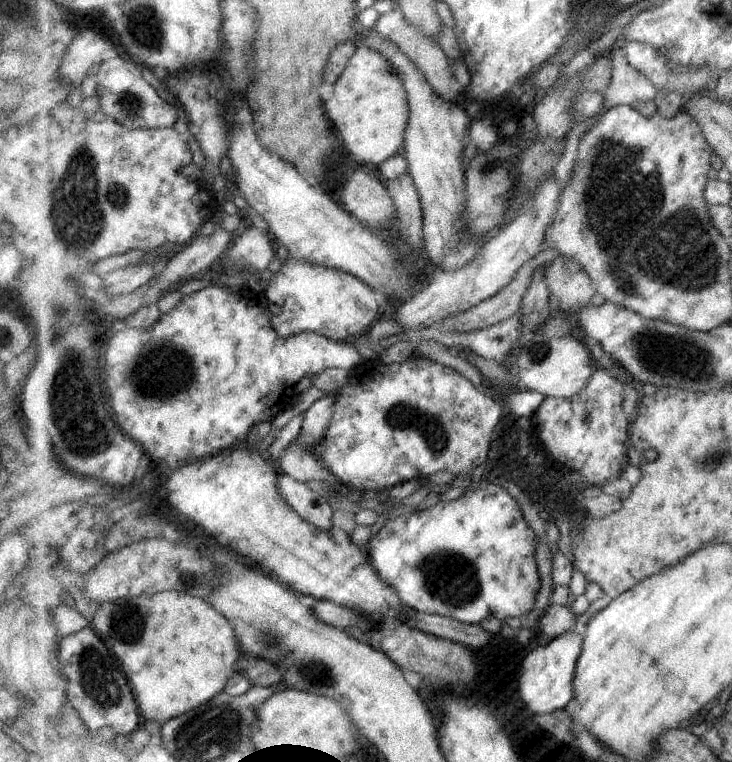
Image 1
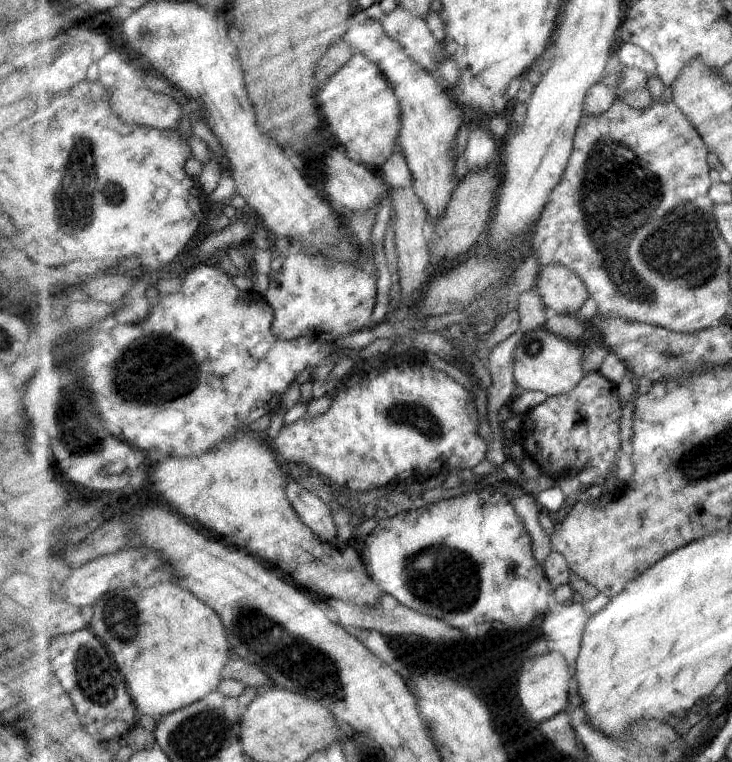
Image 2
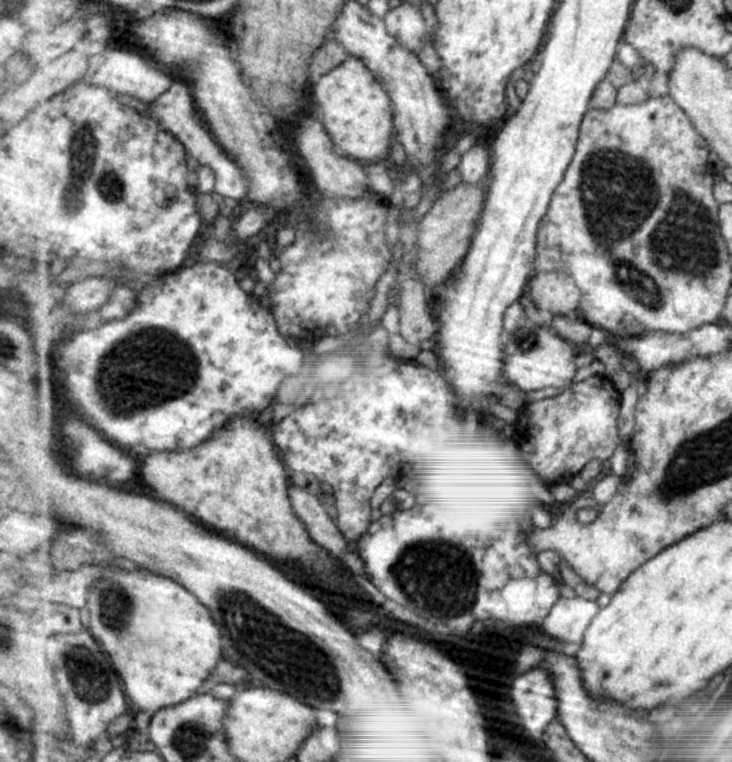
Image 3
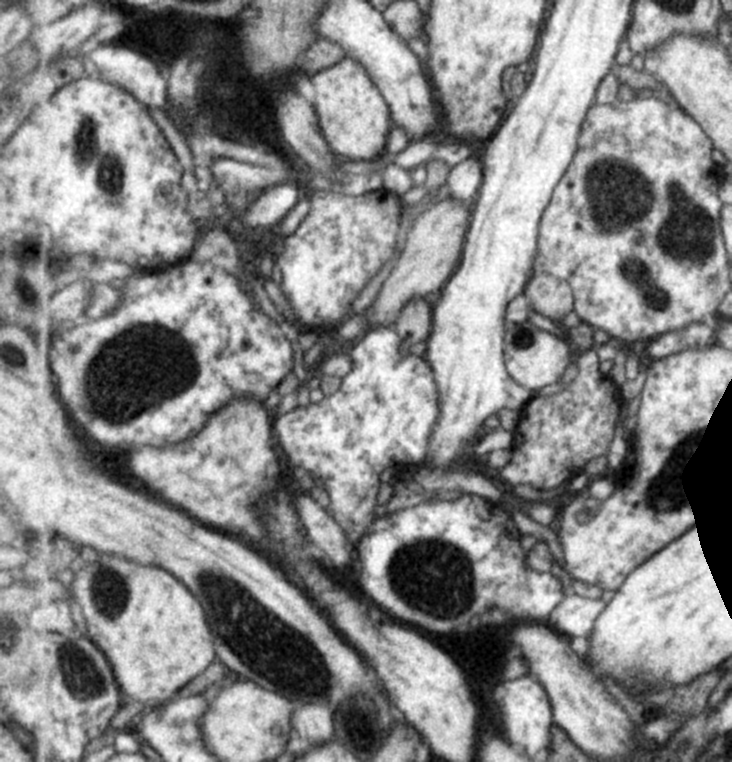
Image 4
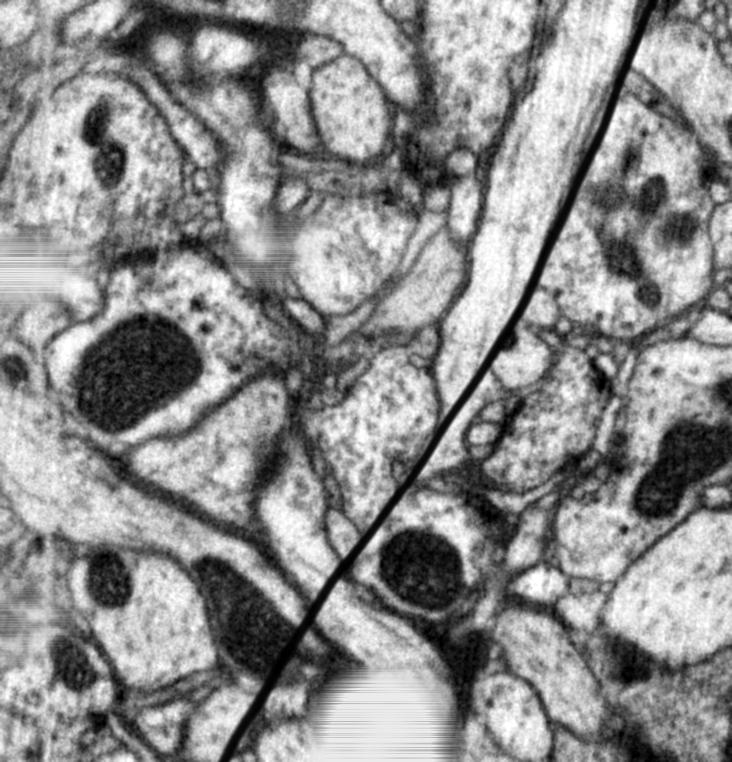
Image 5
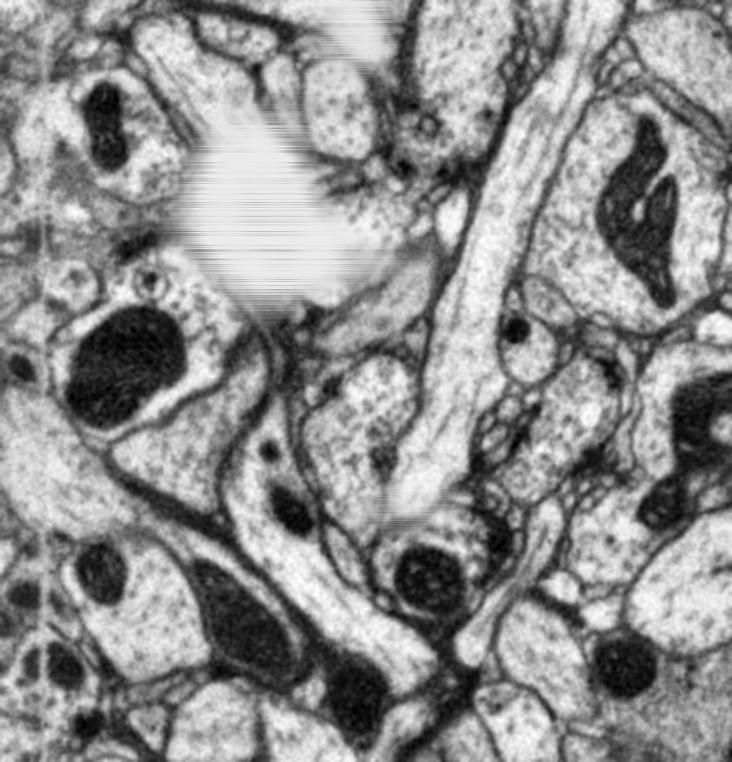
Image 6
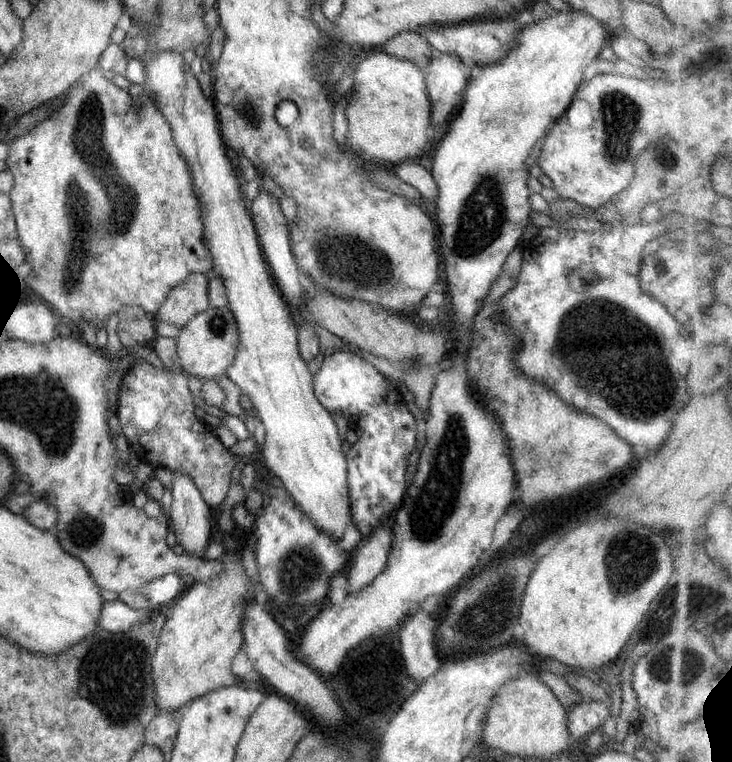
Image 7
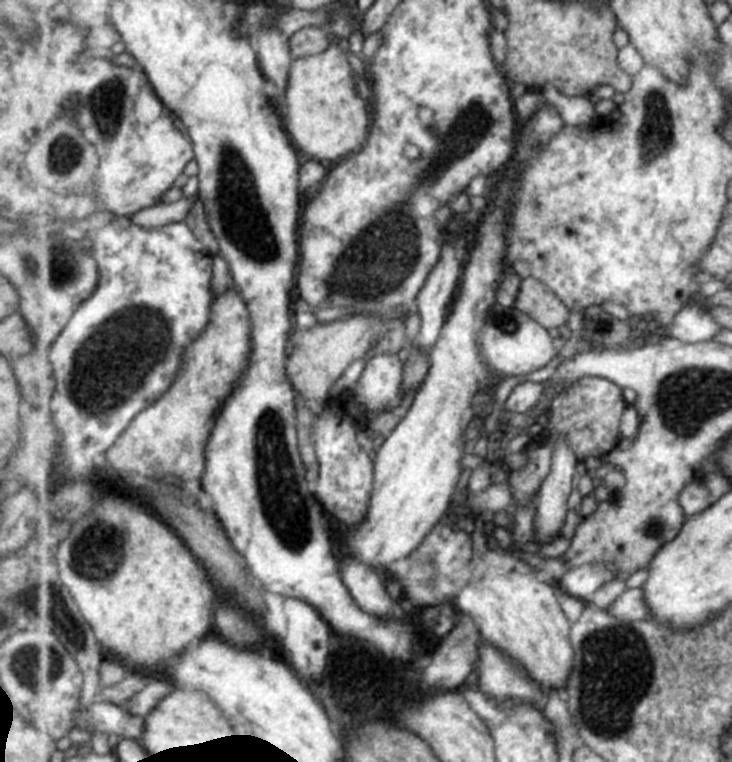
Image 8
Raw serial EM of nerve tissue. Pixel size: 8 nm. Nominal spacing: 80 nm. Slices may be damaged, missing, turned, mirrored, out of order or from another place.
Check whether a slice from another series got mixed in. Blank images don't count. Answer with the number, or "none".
none

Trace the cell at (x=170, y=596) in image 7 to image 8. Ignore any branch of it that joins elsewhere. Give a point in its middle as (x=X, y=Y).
(x=582, y=583)

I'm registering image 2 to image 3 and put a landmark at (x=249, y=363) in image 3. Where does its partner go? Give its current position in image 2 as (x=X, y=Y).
(x=249, y=363)

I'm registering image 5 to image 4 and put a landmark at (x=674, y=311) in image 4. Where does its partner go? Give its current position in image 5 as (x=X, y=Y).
(x=662, y=308)

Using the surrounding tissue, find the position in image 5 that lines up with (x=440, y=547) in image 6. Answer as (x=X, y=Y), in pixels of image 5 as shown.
(x=430, y=536)

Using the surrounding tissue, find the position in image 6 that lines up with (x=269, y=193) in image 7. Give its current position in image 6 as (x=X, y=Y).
(x=452, y=200)

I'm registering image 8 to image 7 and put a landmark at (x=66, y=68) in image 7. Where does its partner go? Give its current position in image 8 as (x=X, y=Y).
(x=679, y=74)

